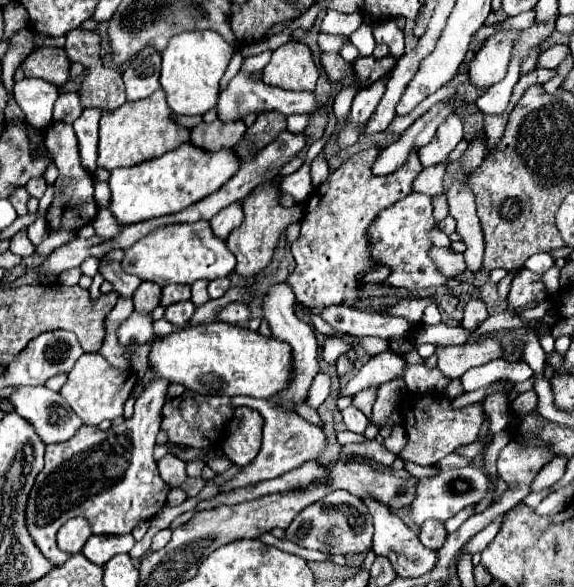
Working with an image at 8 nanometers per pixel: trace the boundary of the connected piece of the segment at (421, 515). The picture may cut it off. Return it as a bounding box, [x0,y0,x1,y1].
[409,466,489,526]

